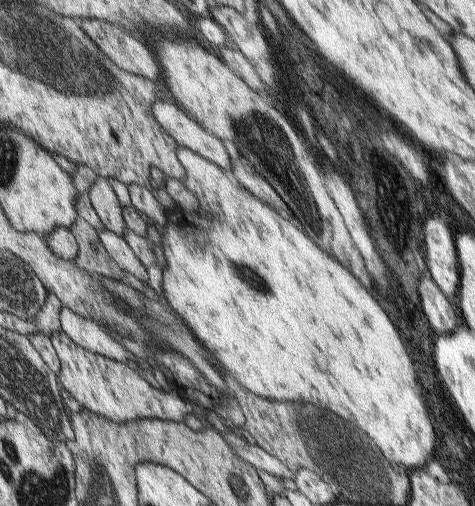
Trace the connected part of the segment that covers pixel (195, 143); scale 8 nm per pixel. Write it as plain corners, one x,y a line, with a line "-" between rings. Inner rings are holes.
159,98
151,104
151,114
174,137
179,148
181,146
189,148
230,172
232,159
230,148
225,148
225,144
219,140
219,137
207,132
177,104
171,104

